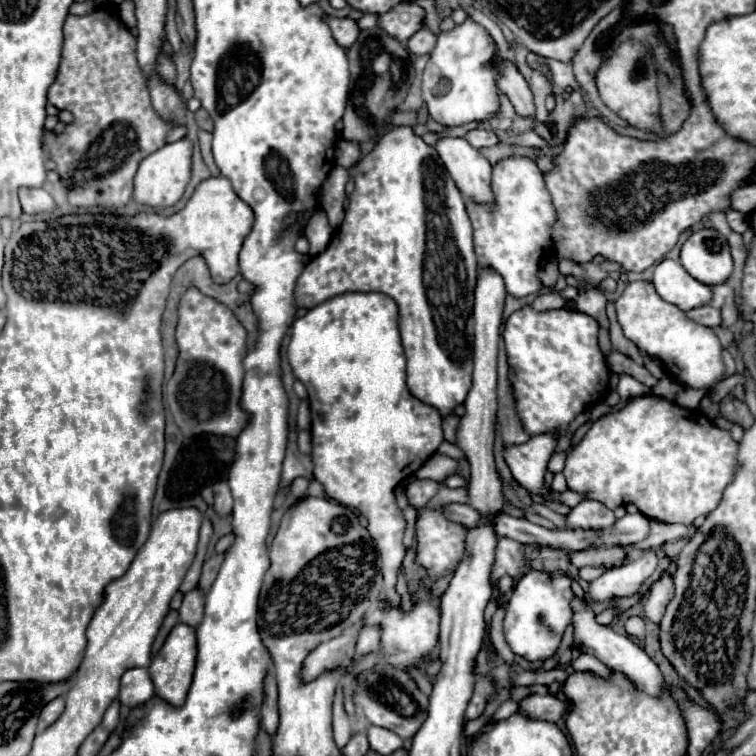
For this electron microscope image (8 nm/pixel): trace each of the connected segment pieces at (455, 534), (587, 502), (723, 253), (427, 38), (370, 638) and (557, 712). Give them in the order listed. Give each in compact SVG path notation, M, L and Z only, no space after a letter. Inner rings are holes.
M426 511L416 521L418 563L428 571L432 581L442 579L448 569L456 567L464 553L466 527L446 521L440 511Z
M584 499L568 515L570 529L578 529L578 527L600 529L600 527L612 525L614 521L616 521L614 513L606 505L602 505L600 501L594 501L594 499Z
M716 229L692 233L682 245L680 261L694 279L710 287L728 281L734 269L728 241Z
M422 27L418 33L414 33L410 39L408 39L408 49L410 53L414 55L426 55L434 49L436 45L436 35L428 29L428 27Z
M366 627L366 629L362 629L354 655L362 657L366 653L378 651L378 641L380 641L380 629L378 627Z
M528 695L520 701L520 713L536 717L536 719L544 719L544 721L558 721L564 713L570 711L570 703L562 701L554 695Z

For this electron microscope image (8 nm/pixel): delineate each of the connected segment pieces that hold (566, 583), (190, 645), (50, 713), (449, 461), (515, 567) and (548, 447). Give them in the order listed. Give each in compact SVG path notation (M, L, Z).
M530 569L514 587L504 617L504 637L510 649L526 661L550 659L560 647L562 633L572 623L572 577L566 571Z
M178 623L170 631L170 635L168 635L166 643L162 645L162 649L158 651L158 655L152 659L152 665L148 667L150 679L154 683L154 695L158 699L170 703L172 707L182 707L186 701L186 693L190 689L194 663L196 663L196 629L190 625Z
M56 697L54 701L50 701L42 713L40 713L40 719L38 719L38 733L42 733L46 727L50 727L60 715L62 715L62 709L64 709L64 699L62 697Z
M434 453L418 471L416 471L416 477L420 479L434 479L434 481L442 481L450 475L456 473L456 459L452 457L446 457L446 455L440 455L440 453Z
M500 537L496 545L496 563L492 569L492 579L496 581L504 575L518 579L522 573L524 573L524 545Z
M542 433L530 437L530 441L524 445L504 449L504 457L514 479L532 495L550 495L550 489L544 487L544 473L556 443L558 439L554 433Z

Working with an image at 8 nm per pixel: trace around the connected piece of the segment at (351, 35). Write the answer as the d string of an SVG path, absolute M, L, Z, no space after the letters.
M328 17L328 19L330 19L330 29L332 29L332 33L334 33L334 39L336 39L342 47L348 49L348 47L356 41L356 37L358 37L358 33L360 33L358 23L356 23L354 19L350 19L350 17L344 17L344 19Z

